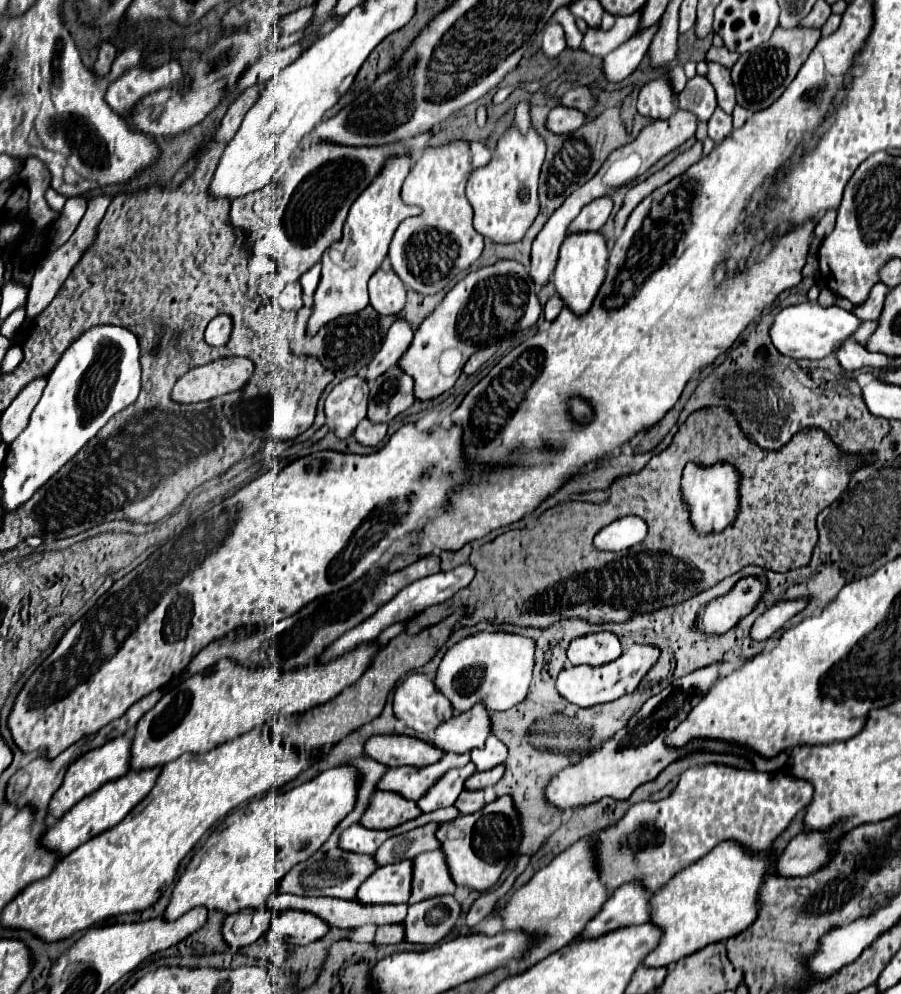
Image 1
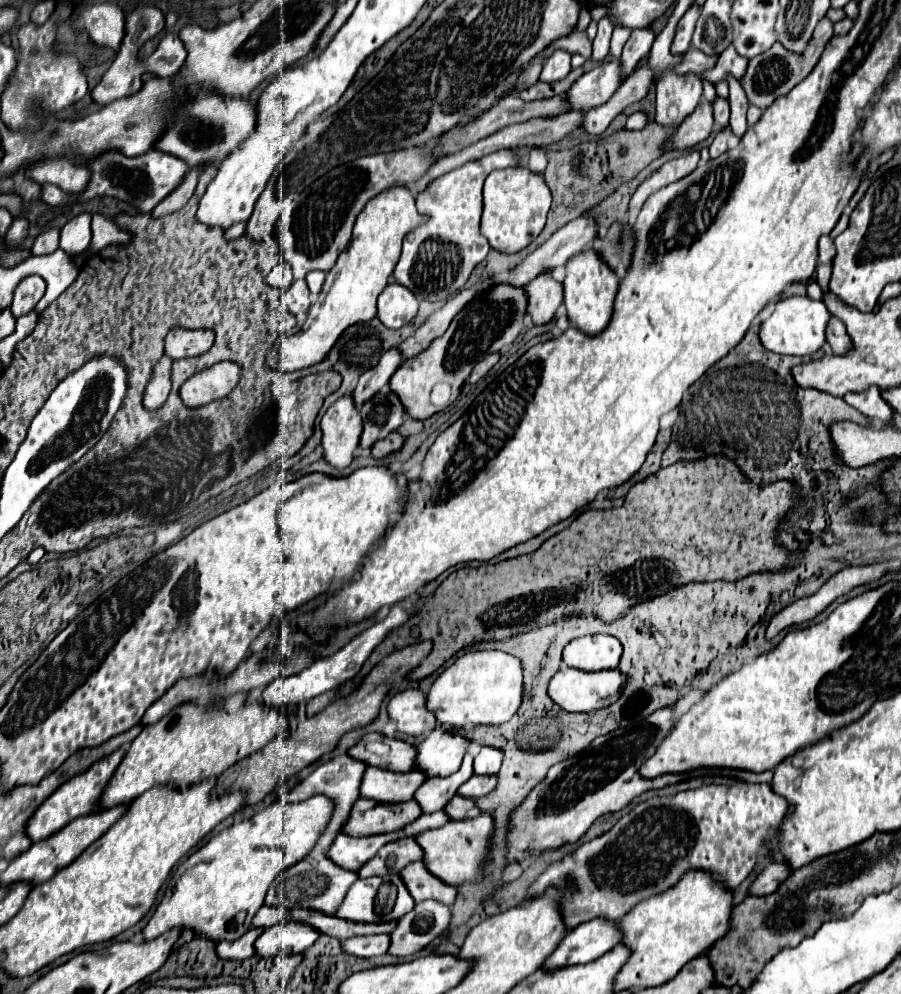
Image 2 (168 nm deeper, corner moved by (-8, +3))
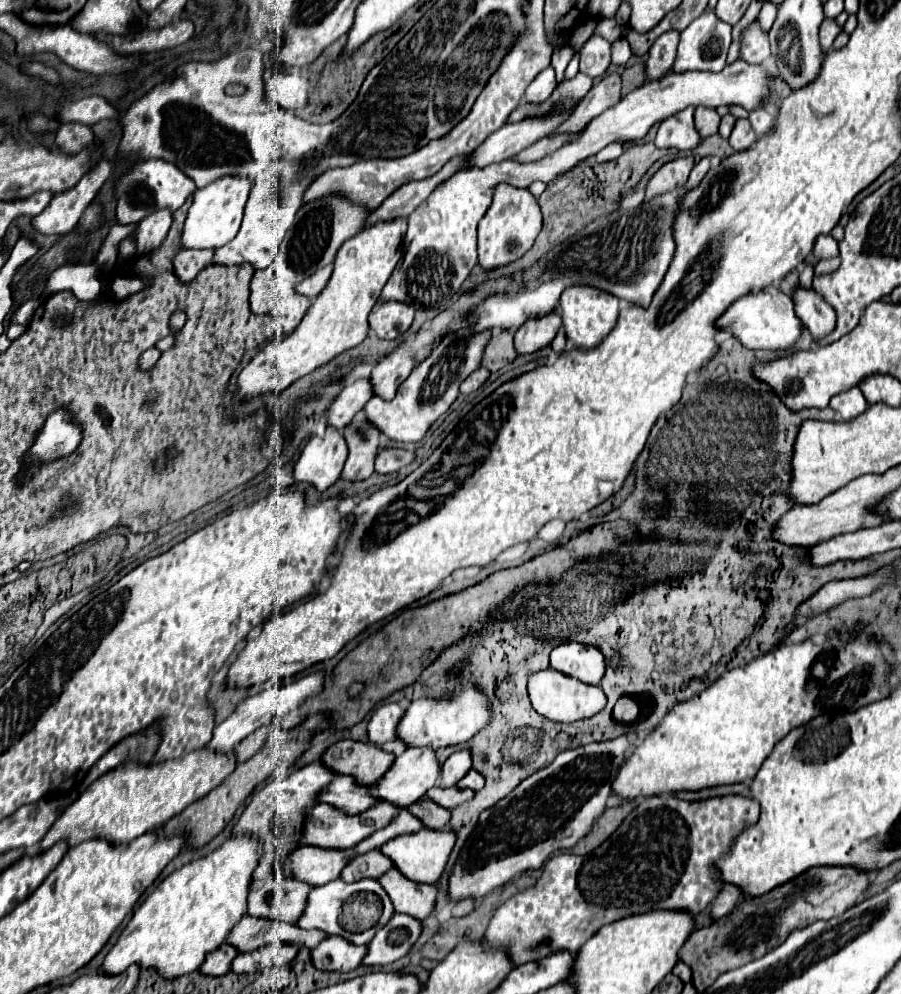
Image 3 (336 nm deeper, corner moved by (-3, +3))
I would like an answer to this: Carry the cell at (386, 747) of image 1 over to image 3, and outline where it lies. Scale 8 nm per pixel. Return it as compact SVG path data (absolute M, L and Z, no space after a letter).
M341 740L331 744L323 756L323 766L331 768L335 774L353 776L359 786L369 786L379 780L391 768L395 756L375 748L375 744L363 744L355 740Z

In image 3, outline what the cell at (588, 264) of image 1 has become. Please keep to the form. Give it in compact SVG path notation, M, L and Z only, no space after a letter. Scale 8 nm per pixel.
M569 288L561 296L561 312L563 312L563 328L569 340L569 346L579 350L591 350L603 342L603 338L615 328L619 318L621 302L615 300L609 292L599 292L595 288Z

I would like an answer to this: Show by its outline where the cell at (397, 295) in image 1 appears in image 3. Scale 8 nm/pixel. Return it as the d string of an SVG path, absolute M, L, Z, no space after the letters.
M377 302L369 316L369 328L383 340L395 340L409 330L415 308L399 302Z

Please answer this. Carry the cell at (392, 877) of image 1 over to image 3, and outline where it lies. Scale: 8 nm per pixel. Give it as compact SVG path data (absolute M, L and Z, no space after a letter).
M333 880L331 884L313 888L313 890L309 892L309 898L307 898L307 908L305 908L305 912L299 916L299 920L295 922L295 926L305 928L305 930L315 928L315 930L325 932L327 936L343 936L343 938L345 938L347 942L351 942L351 944L367 944L367 940L371 940L371 936L375 934L375 930L377 930L377 928L383 928L383 924L387 924L387 920L389 920L389 916L391 916L393 912L391 912L391 908L387 908L385 902L383 902L383 912L381 912L381 916L379 916L377 926L371 928L371 930L359 932L359 934L351 934L351 932L347 932L347 930L339 924L339 912L341 912L343 902L345 902L353 892L373 892L373 894L379 896L379 892L383 892L383 888L379 888L377 880L359 880L359 882L353 882L353 884L347 884L347 882L343 882L343 880Z

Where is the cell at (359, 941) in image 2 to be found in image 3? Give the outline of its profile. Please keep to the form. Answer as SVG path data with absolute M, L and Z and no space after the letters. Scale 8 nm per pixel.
M327 936L311 950L311 958L313 966L321 972L351 972L359 966L363 952L365 946L347 944L339 936Z

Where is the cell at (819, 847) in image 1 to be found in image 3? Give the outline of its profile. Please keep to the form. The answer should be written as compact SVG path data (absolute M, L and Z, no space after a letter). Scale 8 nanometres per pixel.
M723 884L723 888L715 896L715 900L709 904L709 916L713 920L719 920L719 918L727 916L735 908L735 904L741 900L743 900L743 894L739 892L739 888L735 888L733 884Z

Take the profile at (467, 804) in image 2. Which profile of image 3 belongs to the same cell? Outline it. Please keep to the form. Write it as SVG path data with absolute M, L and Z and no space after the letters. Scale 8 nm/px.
M419 800L419 804L413 804L407 810L413 812L415 818L419 816L419 820L423 822L423 826L427 826L429 830L443 830L443 828L447 828L447 818L451 814L449 810L439 808L431 800Z

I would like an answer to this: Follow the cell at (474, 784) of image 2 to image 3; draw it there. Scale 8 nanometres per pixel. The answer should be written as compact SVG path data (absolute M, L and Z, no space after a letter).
M433 786L429 792L427 792L427 798L433 800L435 804L447 808L447 810L453 810L455 806L471 800L475 792L471 790L461 790L461 788L441 788L441 786Z

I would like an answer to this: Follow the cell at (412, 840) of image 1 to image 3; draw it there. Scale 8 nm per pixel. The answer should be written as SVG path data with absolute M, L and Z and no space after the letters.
M375 850L351 860L347 868L343 868L341 878L345 882L359 882L363 878L379 878L389 868L391 868L391 860L387 860L379 850Z

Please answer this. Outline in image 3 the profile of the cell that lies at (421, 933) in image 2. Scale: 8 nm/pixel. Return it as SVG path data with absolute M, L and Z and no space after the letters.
M395 914L379 932L369 940L367 954L363 956L363 966L385 966L403 958L413 942L421 934L421 922L411 920L411 916Z

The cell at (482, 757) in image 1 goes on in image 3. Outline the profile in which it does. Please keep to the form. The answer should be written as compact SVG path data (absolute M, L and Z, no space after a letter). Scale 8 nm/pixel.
M471 770L463 780L457 782L457 788L471 788L471 790L481 790L483 788L483 776L479 776L479 772Z

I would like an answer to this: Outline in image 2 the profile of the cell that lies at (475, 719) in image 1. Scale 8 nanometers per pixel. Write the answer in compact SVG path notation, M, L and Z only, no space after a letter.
M436 726L434 732L418 746L416 768L424 770L428 778L448 776L462 764L464 754L472 748L472 740L464 736L464 730L446 730Z

